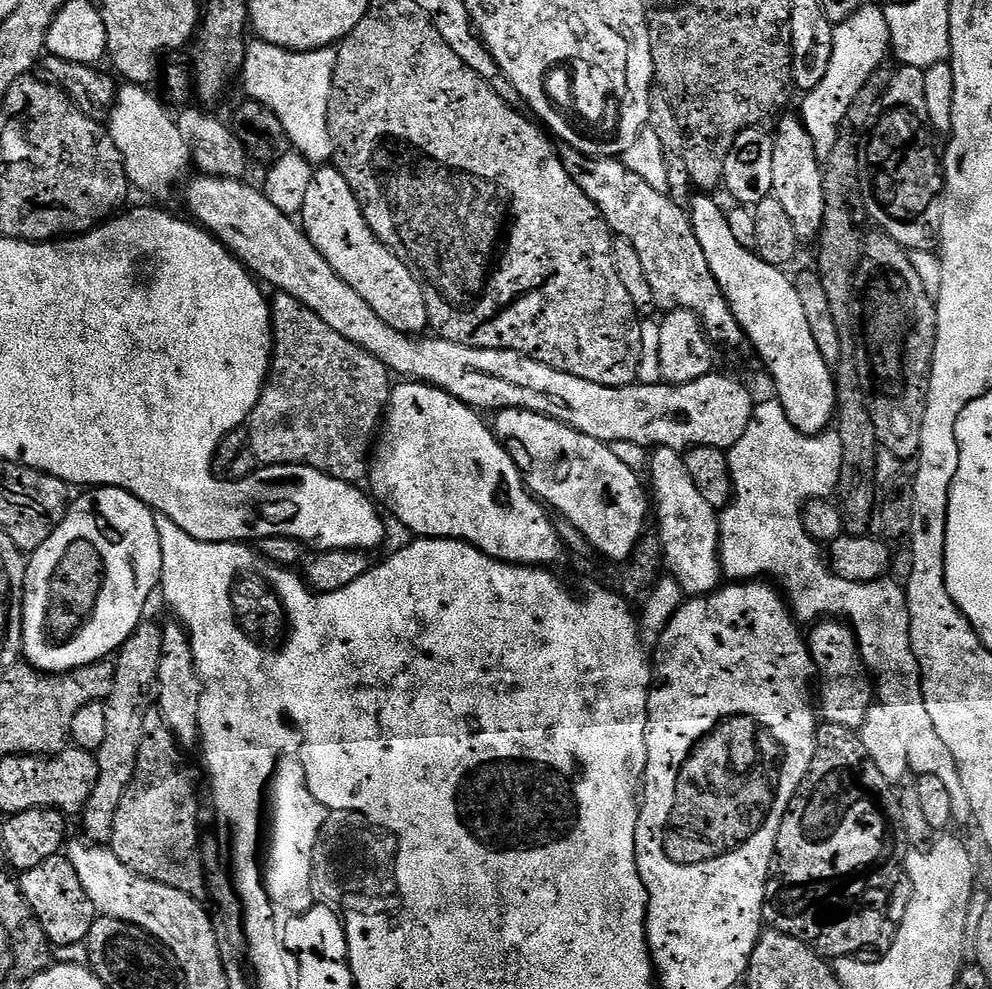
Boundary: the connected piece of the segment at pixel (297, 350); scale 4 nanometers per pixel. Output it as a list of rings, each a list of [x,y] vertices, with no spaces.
[[[285,292],[273,297],[272,363],[262,394],[246,421],[247,451],[264,466],[300,464],[347,484],[363,481],[368,475],[373,437],[392,396],[393,377],[378,358],[330,330],[302,302]]]

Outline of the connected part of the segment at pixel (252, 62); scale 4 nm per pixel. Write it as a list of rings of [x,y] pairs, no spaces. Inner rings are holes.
[[[259,38],[253,41],[248,44],[242,69],[244,88],[248,91],[245,92],[247,99],[262,102],[262,106],[278,114],[278,122],[282,122],[282,130],[286,130],[289,145],[313,166],[327,165],[332,160],[328,107],[336,65],[336,48],[290,52]]]

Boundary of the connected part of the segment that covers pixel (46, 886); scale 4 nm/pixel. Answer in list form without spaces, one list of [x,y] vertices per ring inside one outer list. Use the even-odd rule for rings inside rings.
[[[61,854],[42,862],[42,866],[34,866],[34,870],[19,877],[18,883],[20,893],[32,907],[37,922],[53,945],[83,944],[87,941],[90,926],[98,913],[94,902],[86,898],[86,890],[82,890],[82,882],[78,882],[78,874],[67,855]]]

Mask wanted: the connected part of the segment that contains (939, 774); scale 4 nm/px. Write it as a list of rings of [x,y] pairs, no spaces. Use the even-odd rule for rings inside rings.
[[[769,398],[769,400],[762,401],[761,404],[759,401],[753,407],[752,417],[746,426],[746,434],[742,434],[742,438],[738,438],[738,442],[733,448],[727,449],[726,455],[728,457],[728,475],[731,479],[731,493],[728,503],[724,505],[718,516],[720,524],[719,555],[723,575],[732,582],[752,582],[757,578],[767,578],[769,581],[775,582],[782,589],[783,595],[790,605],[790,611],[793,617],[800,622],[805,620],[808,626],[815,625],[825,618],[839,618],[841,621],[847,622],[856,634],[856,645],[859,648],[859,655],[864,662],[864,667],[874,681],[874,688],[878,693],[878,703],[890,714],[890,719],[894,722],[895,732],[898,733],[898,738],[902,741],[902,747],[906,750],[906,762],[908,763],[909,773],[916,776],[934,774],[934,778],[939,778],[941,782],[946,782],[950,786],[959,785],[958,766],[954,762],[954,754],[950,754],[950,750],[946,750],[946,742],[942,742],[942,738],[938,738],[938,730],[934,730],[934,722],[930,722],[930,713],[926,711],[926,702],[922,694],[922,686],[920,685],[920,667],[914,658],[912,643],[910,642],[910,618],[908,617],[908,598],[905,589],[901,585],[899,588],[892,581],[892,578],[875,580],[874,582],[866,582],[865,584],[862,582],[846,582],[842,578],[838,578],[838,574],[834,574],[831,567],[826,563],[825,557],[821,553],[820,556],[816,553],[816,548],[818,549],[817,541],[812,540],[810,534],[806,534],[806,530],[804,529],[804,505],[809,501],[809,494],[817,492],[821,498],[831,497],[836,491],[836,483],[840,481],[840,436],[838,433],[834,430],[824,430],[819,434],[798,431],[786,418],[784,407],[780,405],[779,400]]]

